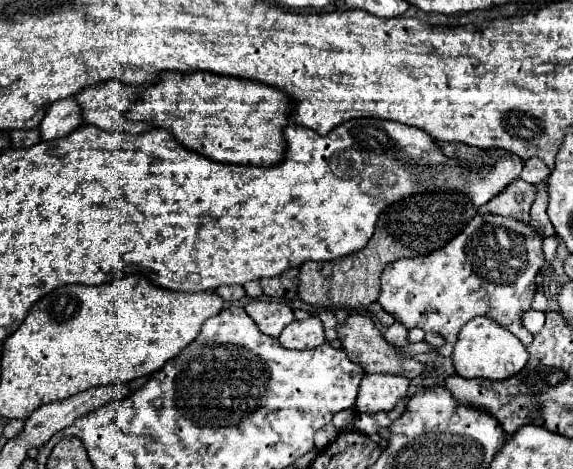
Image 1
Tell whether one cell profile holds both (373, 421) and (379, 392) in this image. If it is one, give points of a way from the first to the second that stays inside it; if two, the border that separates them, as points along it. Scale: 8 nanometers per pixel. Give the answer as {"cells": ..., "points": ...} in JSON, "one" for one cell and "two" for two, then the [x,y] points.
{"cells":"two","points":[[359,412],[388,412],[394,408],[394,405],[396,405],[396,403],[398,403],[400,399],[403,399],[405,396],[407,396]]}

